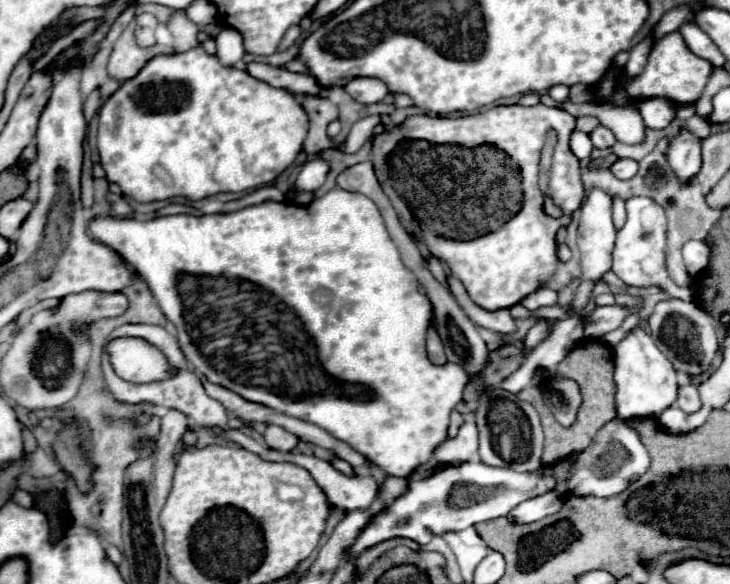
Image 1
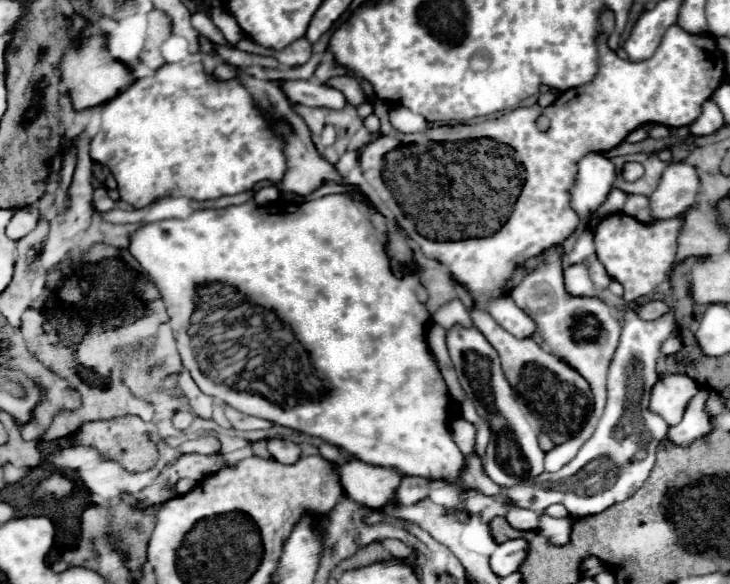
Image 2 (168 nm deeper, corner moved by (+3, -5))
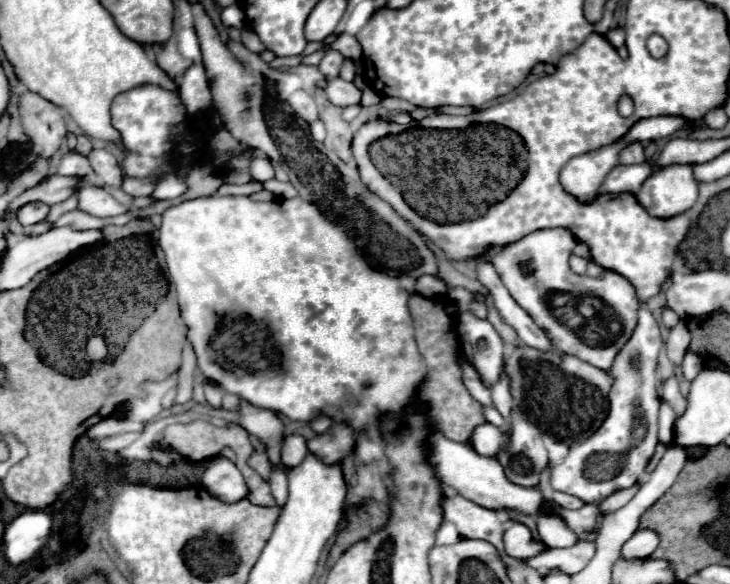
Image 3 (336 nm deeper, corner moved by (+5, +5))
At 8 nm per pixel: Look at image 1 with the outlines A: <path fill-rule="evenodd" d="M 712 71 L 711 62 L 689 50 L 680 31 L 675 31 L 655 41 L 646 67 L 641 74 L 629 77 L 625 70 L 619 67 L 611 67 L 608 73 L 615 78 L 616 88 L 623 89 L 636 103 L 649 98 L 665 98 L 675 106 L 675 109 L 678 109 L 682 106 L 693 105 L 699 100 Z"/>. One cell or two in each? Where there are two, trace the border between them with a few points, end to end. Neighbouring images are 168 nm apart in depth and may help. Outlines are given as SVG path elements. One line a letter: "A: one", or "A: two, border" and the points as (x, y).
A: one

